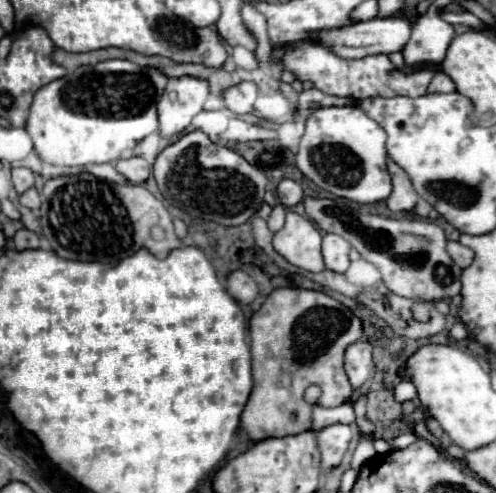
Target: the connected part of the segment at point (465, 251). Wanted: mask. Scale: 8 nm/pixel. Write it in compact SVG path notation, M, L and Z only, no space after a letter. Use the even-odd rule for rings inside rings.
M449 241L449 243L447 243L447 253L451 255L451 259L453 259L461 269L469 267L471 261L473 261L473 249L469 249L469 247L465 247L465 245L457 243L457 241Z

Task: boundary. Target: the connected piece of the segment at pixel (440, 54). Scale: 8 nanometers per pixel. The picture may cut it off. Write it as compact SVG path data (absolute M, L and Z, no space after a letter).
M429 7L429 11L419 17L419 21L412 27L409 45L403 49L403 59L409 67L429 67L439 65L445 57L445 51L455 35L453 25L445 23L435 7Z

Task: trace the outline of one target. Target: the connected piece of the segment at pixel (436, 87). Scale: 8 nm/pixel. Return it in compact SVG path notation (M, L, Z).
M441 71L435 73L435 77L427 89L427 93L453 93L453 91L455 91L455 83Z

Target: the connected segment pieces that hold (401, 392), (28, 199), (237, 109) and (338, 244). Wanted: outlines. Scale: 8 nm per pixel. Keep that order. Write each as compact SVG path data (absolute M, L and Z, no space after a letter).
M401 381L401 383L397 383L395 389L393 389L393 397L395 397L395 401L405 403L405 401L409 401L409 399L415 399L415 397L417 397L417 391L415 391L415 387L413 387L411 381Z
M33 187L33 189L29 189L29 191L25 191L21 197L19 197L19 203L23 205L23 207L29 207L29 209L39 209L41 207L41 199L39 199L39 193L37 193L37 189Z
M241 81L237 85L231 85L223 91L223 103L229 111L243 115L253 111L253 103L257 99L257 85L251 81Z
M325 233L323 235L323 259L325 267L337 273L345 273L349 267L349 249L351 245L335 235L335 233Z

